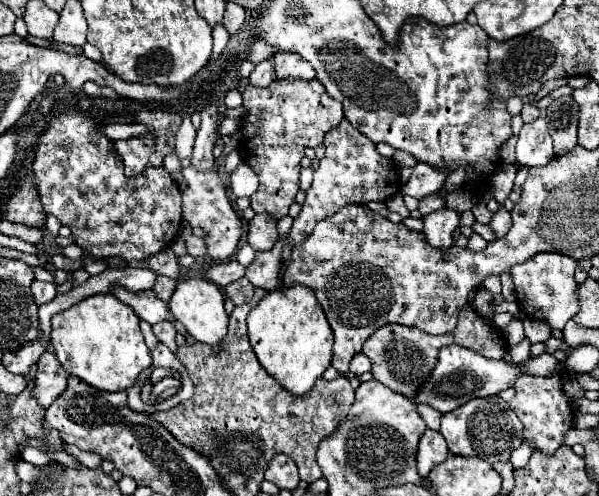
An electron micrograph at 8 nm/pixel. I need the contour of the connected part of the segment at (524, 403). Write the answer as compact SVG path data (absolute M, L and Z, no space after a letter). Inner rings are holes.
M555 371L549 377L531 375L531 373L519 373L519 377L513 383L515 397L509 401L509 407L515 411L519 421L523 423L523 441L533 443L535 451L541 451L543 455L553 455L565 439L565 433L575 427L575 413L573 403L563 393L563 373Z

